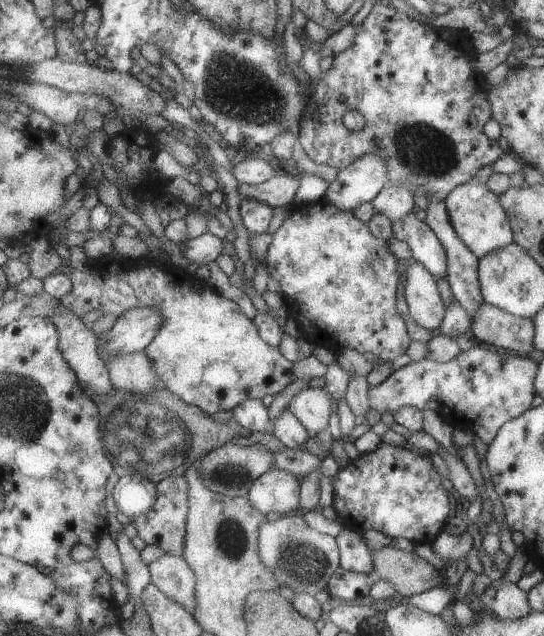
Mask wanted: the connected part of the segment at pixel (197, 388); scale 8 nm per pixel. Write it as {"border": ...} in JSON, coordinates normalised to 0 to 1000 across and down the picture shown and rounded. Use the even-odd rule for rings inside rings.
{"border":[[[272,409],[267,415],[256,415],[250,423],[243,420],[239,426],[222,425],[219,432],[202,429],[195,418],[175,420],[165,429],[123,421],[121,428],[134,442],[136,454],[110,472],[147,498],[169,487],[188,489],[189,495],[204,492],[215,498],[228,494],[230,487],[246,484],[289,483],[300,489],[303,511],[289,531],[270,546],[268,553],[283,566],[307,610],[382,653],[428,645],[456,629],[480,629],[489,621],[507,623],[544,596],[537,588],[540,571],[529,568],[511,546],[494,541],[480,528],[472,508],[441,486],[441,480],[408,467],[397,453],[373,439],[364,439],[357,445],[353,439],[324,442],[324,429],[316,429],[313,420],[285,420],[283,414]]]}

